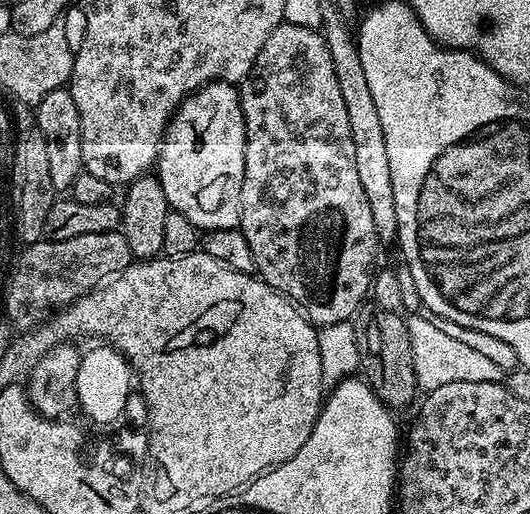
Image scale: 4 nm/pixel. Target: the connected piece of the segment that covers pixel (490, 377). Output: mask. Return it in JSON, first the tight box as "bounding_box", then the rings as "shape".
{"bounding_box":[405,312,506,392],"shape":[[[417,312],[411,313],[410,316],[405,321],[408,326],[409,342],[412,343],[413,368],[416,370],[417,384],[421,391],[427,392],[439,386],[446,386],[449,382],[501,383],[505,379],[506,371],[489,357],[451,338],[435,325],[421,318]]]}

